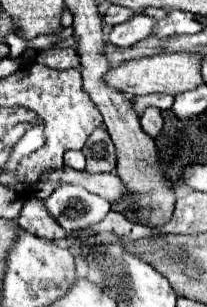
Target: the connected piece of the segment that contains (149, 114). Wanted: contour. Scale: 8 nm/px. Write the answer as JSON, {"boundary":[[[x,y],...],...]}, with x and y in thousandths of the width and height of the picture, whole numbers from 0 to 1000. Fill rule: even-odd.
{"boundary":[[[715,349],[696,362],[696,375],[676,381],[676,401],[686,401],[686,420],[715,446],[763,446],[773,427],[783,427],[783,375],[773,375],[773,355],[754,349]]]}

